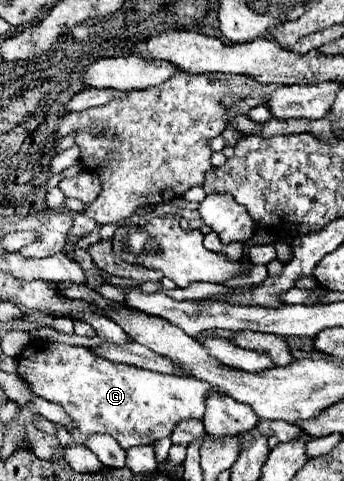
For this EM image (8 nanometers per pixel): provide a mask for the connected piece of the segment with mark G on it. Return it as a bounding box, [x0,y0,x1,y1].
[17,340,225,450]

